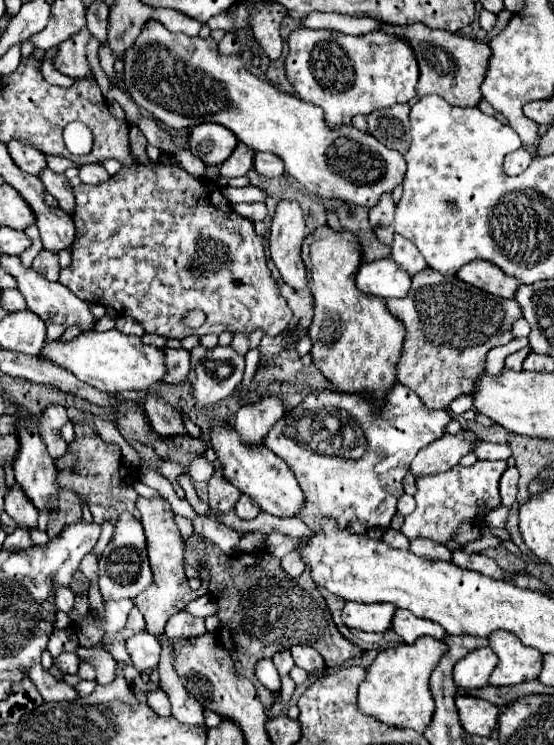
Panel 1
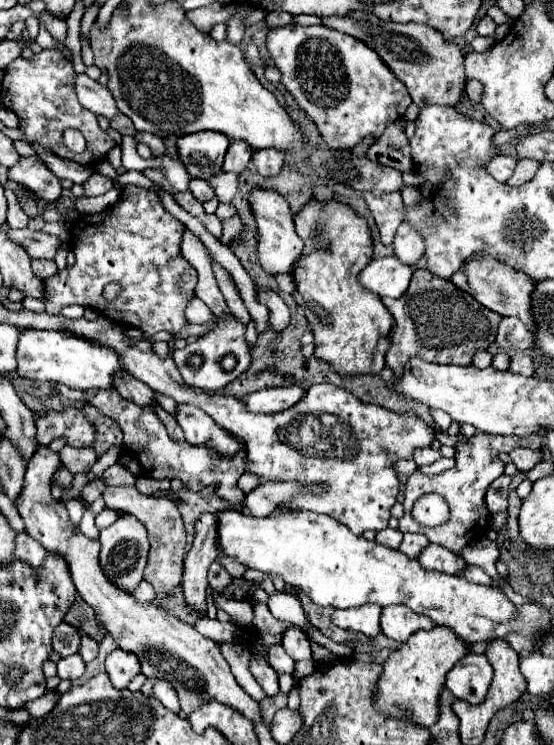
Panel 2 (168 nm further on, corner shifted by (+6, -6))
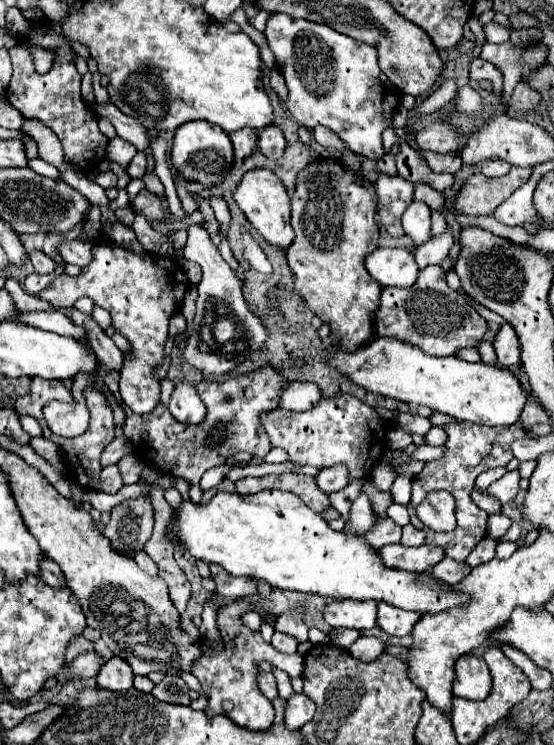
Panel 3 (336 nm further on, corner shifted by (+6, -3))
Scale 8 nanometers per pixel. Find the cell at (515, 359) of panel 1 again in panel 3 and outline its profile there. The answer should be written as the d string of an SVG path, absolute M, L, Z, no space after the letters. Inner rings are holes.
M482 341L482 343L478 343L476 349L480 351L480 357L482 357L482 361L484 361L486 365L496 365L496 351L494 351L492 343Z

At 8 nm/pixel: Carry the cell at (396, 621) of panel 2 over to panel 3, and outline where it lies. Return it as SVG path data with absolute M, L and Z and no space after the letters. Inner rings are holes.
M378 603L378 625L394 637L404 637L412 631L414 623L420 619L420 613L404 611L398 607L392 607L388 603Z

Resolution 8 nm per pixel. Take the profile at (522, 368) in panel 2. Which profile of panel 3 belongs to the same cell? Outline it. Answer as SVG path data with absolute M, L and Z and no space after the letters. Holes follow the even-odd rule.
M504 323L494 339L494 349L498 355L500 367L518 367L520 365L520 345L518 337L510 323Z

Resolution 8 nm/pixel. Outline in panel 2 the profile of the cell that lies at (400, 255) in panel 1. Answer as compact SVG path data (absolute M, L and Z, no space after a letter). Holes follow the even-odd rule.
M410 222L400 224L394 238L394 254L408 266L416 266L416 262L424 254L424 238Z

